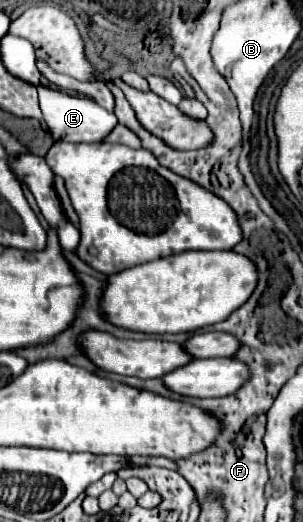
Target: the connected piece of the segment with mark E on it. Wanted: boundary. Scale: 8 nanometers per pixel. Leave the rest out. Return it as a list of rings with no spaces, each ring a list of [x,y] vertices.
[[[41,83],[37,89],[39,89],[39,105],[47,125],[53,131],[53,139],[59,139],[59,141],[67,139],[71,143],[97,143],[97,141],[103,141],[109,135],[109,131],[117,125],[115,115],[105,111],[89,97],[75,97],[75,95],[45,87]]]

